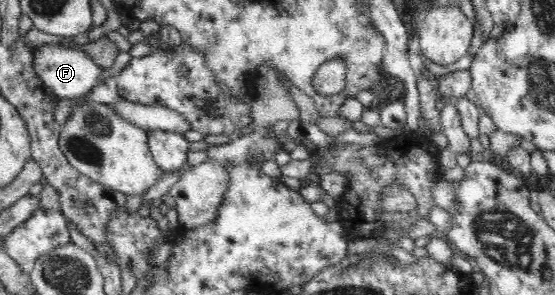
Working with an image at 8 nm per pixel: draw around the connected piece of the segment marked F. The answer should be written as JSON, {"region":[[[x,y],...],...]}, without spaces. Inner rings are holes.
{"region":[[[65,44],[43,45],[35,54],[35,59],[35,70],[39,74],[39,79],[43,81],[43,89],[51,90],[58,100],[82,97],[92,91],[106,69],[83,52],[76,51]]]}

